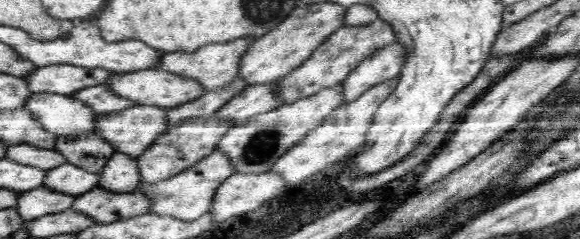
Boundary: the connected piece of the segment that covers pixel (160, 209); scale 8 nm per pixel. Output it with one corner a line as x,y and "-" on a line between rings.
215,150
206,158
200,159
193,167
188,168
187,171
176,174
163,182
153,184
142,182
136,187
138,191
142,191
144,195
149,195
150,199
153,199
153,205
151,205
149,213
171,215
175,219
187,221
199,219
201,215
208,213
213,206
214,195
217,194
218,187
235,174
229,155
218,150

